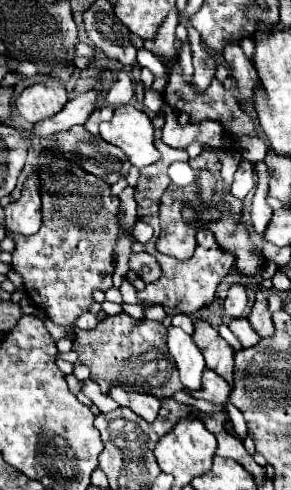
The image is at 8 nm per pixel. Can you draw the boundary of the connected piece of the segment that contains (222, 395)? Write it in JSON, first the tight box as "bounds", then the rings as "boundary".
{"bounds":[189,369,231,405],"boundary":[[[205,369],[203,371],[203,379],[201,379],[201,389],[199,391],[191,391],[189,395],[195,397],[195,399],[209,401],[213,405],[225,405],[227,397],[229,397],[229,391],[231,391],[231,387],[223,377],[219,377],[211,369]]]}

